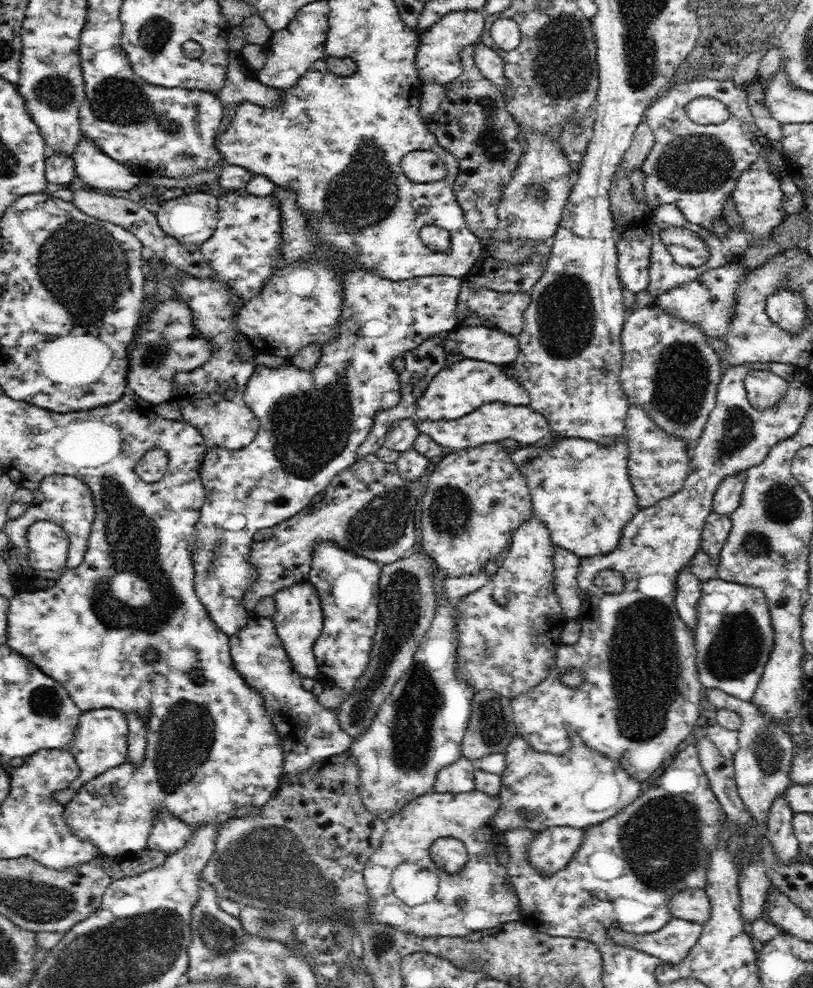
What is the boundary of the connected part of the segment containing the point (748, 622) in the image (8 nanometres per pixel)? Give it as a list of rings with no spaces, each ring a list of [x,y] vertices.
[[[720,577],[700,586],[701,598],[695,631],[698,679],[707,689],[720,689],[751,701],[774,649],[769,604],[760,588],[730,583]]]

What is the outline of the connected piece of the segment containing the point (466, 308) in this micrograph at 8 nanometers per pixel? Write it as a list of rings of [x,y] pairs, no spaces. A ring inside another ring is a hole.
[[[463,279],[458,296],[456,312],[458,317],[457,327],[485,326],[491,329],[500,329],[515,337],[522,332],[524,326],[524,312],[530,306],[530,293],[520,291],[499,293],[487,288],[474,290],[469,282]]]

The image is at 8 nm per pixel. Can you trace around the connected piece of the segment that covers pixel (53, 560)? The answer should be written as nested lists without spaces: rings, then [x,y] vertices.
[[[38,520],[28,528],[28,561],[34,571],[65,570],[68,558],[68,535],[56,523]]]

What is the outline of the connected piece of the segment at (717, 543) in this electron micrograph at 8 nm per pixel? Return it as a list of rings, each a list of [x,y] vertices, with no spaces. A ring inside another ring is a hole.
[[[712,511],[707,517],[701,536],[701,548],[719,560],[719,554],[731,531],[731,517]]]

